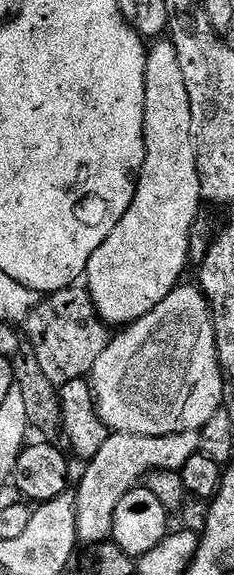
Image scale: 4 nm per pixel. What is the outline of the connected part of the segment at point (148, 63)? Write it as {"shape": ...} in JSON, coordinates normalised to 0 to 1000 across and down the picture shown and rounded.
{"shape":[[[709,66],[679,68],[662,77],[675,78],[645,87],[641,99],[615,104],[615,144],[598,153],[598,283],[581,292],[573,343],[547,358],[547,365],[513,379],[504,391],[479,400],[479,407],[462,407],[462,414],[444,414],[436,426],[393,442],[393,449],[376,456],[359,475],[368,501],[385,506],[385,522],[402,527],[402,536],[419,541],[423,553],[457,557],[470,563],[504,563],[500,567],[568,563],[573,558],[615,553],[615,546],[632,546],[632,539],[650,539],[671,529],[701,525],[701,518],[718,518],[718,511],[765,499],[774,487],[761,485],[778,480],[778,470],[803,463],[799,430],[812,398],[838,390],[838,379],[829,379],[833,336],[821,332],[821,327],[821,336],[812,336],[812,327],[795,322],[795,306],[778,301],[778,278],[761,273],[761,250],[769,257],[769,174],[752,165],[748,127],[761,123],[761,117],[752,115],[752,87],[731,80],[722,68]]]}

